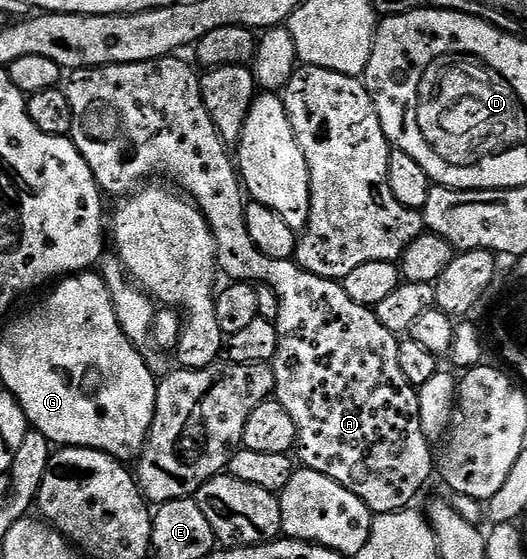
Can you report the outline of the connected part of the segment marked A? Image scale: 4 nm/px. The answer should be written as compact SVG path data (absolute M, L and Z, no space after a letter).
M169 57L167 59L151 59L145 63L115 63L105 67L86 67L75 72L72 84L66 87L69 103L73 109L73 129L70 138L76 144L76 148L82 153L86 165L94 173L96 182L100 184L101 192L109 196L120 195L127 196L135 192L145 181L152 181L155 175L169 175L172 179L180 179L179 186L195 201L196 205L208 219L212 226L212 235L216 239L216 250L218 252L218 267L221 272L224 271L232 281L247 281L253 285L261 285L271 288L277 296L277 312L274 320L276 330L280 335L279 347L276 355L272 360L272 368L275 373L276 390L274 392L276 401L283 405L284 408L294 418L297 434L296 453L301 463L307 470L322 473L332 480L338 481L344 488L348 489L355 496L358 496L363 503L367 505L373 514L384 514L386 512L403 511L409 508L411 503L429 481L431 475L434 475L435 458L430 446L431 440L422 431L419 390L406 381L406 375L401 367L401 353L399 338L392 331L386 329L377 319L376 312L373 308L363 306L352 301L346 293L343 284L337 280L320 278L317 274L302 270L295 260L292 259L271 259L266 257L258 249L251 237L250 229L244 216L246 206L246 192L242 186L242 180L238 174L237 164L228 156L229 144L226 142L219 129L214 125L212 115L208 112L206 101L200 88L201 76L192 72L193 64L191 62L183 63L180 57Z

